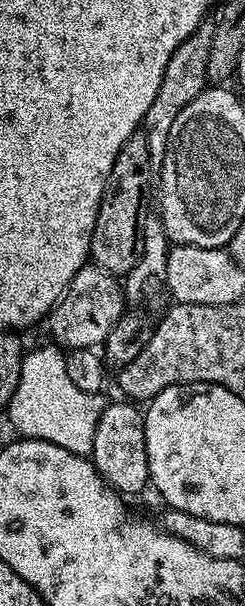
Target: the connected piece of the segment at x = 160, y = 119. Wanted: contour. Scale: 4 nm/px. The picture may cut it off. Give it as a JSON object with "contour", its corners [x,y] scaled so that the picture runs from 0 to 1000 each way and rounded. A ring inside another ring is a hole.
{"contour":[[[849,35],[820,38],[788,58],[759,61],[759,68],[743,68],[743,74],[710,81],[694,101],[678,101],[678,120],[661,120],[661,140],[645,140],[645,160],[629,160],[612,180],[596,180],[596,193],[580,205],[580,218],[612,252],[612,272],[629,279],[649,279],[669,269],[678,233],[694,233],[694,213],[710,208],[710,193],[727,193],[727,186],[743,186],[743,180],[759,180],[759,173],[776,173],[776,167],[792,167],[792,160],[808,160],[808,153],[824,153],[833,145],[853,142],[841,101],[857,96],[857,68],[869,61],[865,38]]]}

